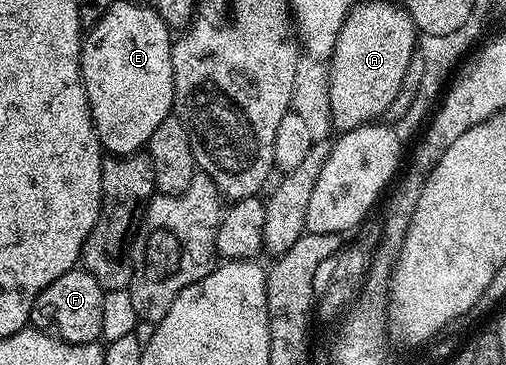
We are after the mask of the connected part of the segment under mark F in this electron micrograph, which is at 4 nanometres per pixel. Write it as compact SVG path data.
M75 269L64 273L64 277L56 277L48 289L36 297L32 305L30 323L33 330L45 331L55 335L65 343L96 343L102 339L103 306L106 292L92 277L92 273Z

